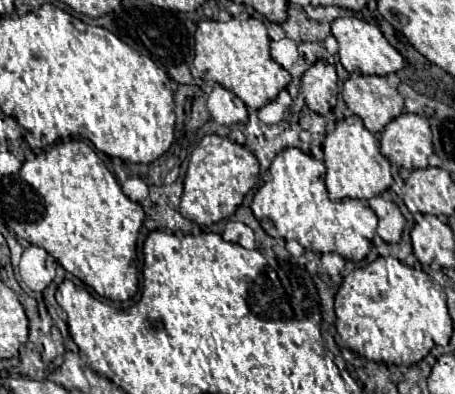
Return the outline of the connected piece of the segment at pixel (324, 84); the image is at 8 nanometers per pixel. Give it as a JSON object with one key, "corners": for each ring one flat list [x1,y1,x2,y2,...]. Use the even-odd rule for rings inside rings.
{"corners":[[318,60,314,66,310,66,302,76,300,90,306,98,306,104,314,112,326,116,336,106,338,94,338,76,334,64]]}

